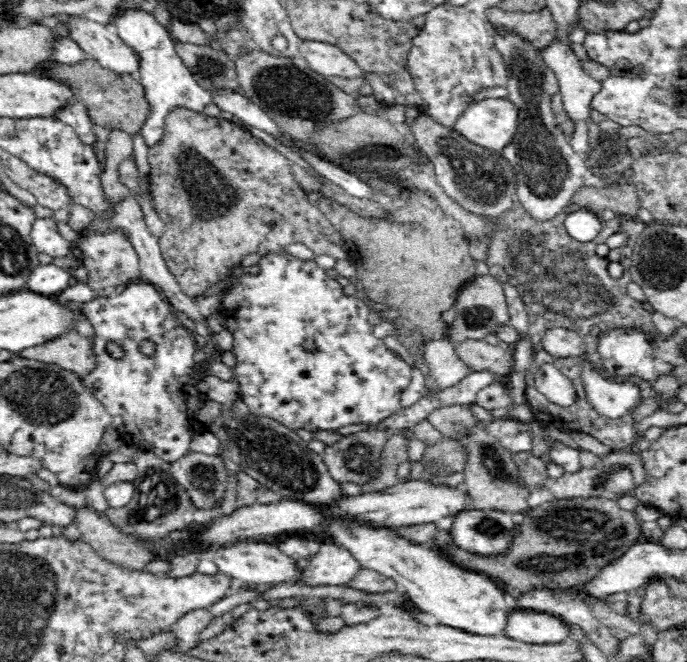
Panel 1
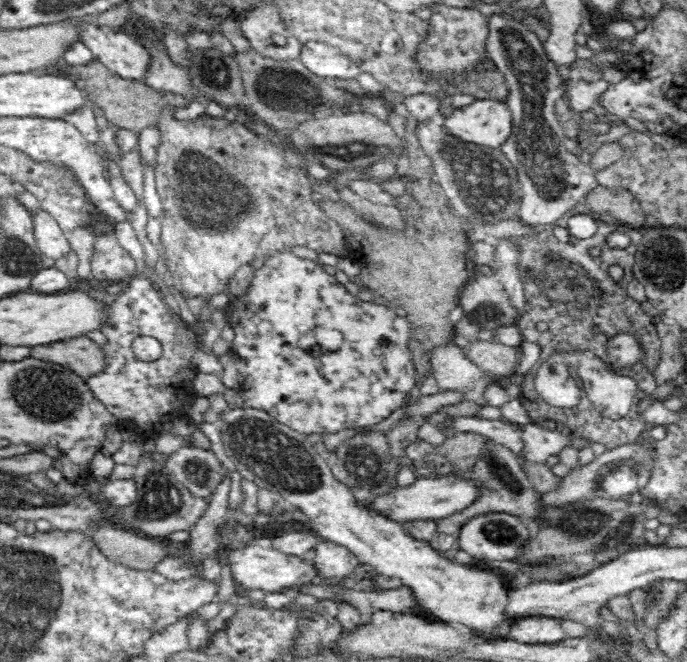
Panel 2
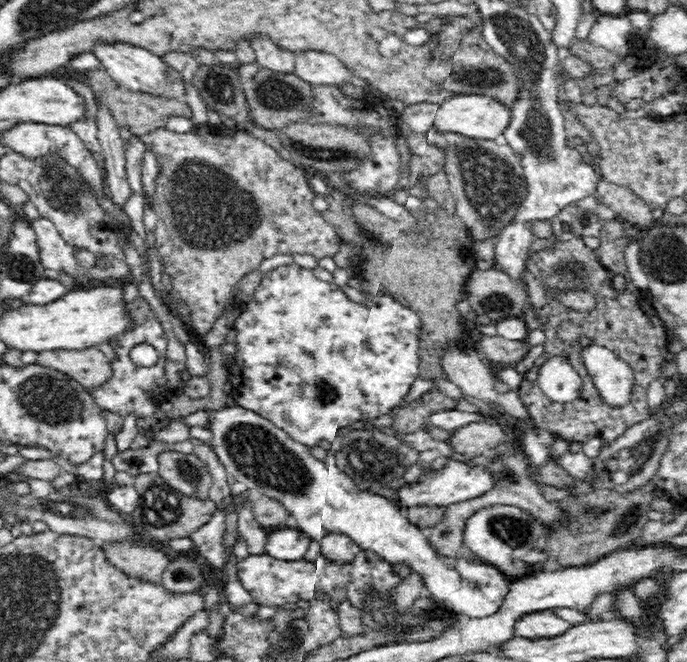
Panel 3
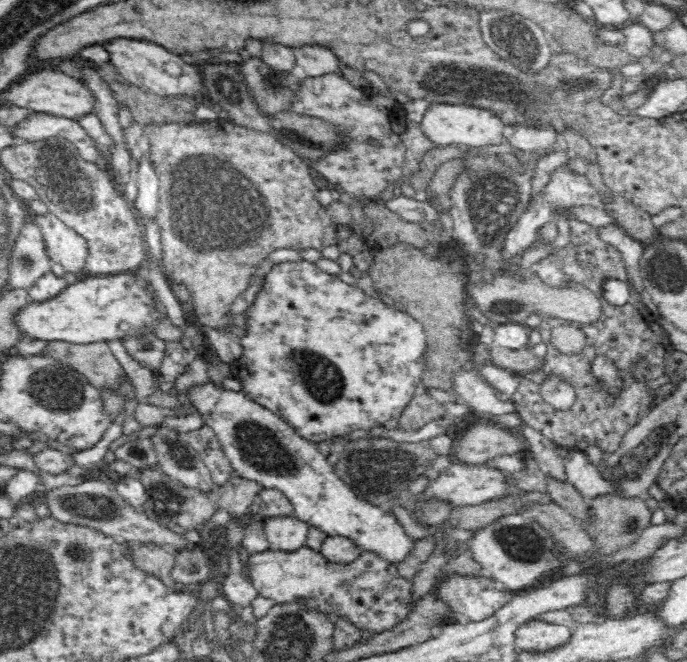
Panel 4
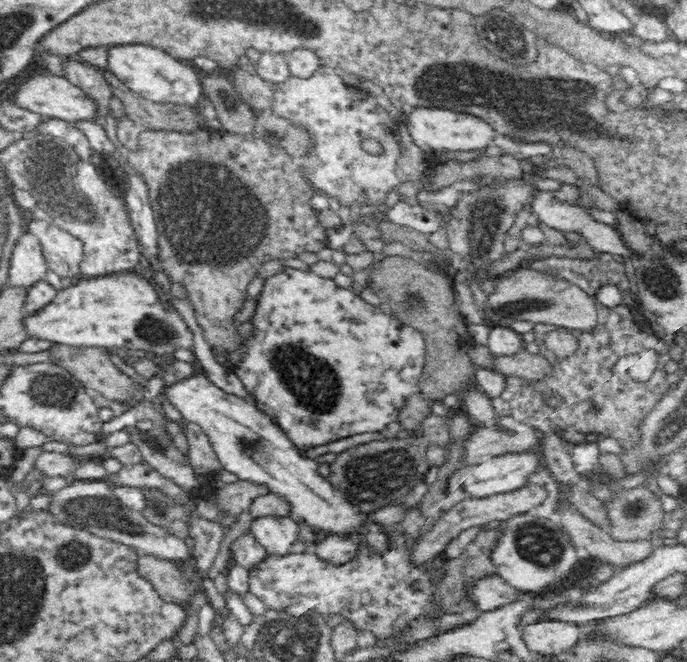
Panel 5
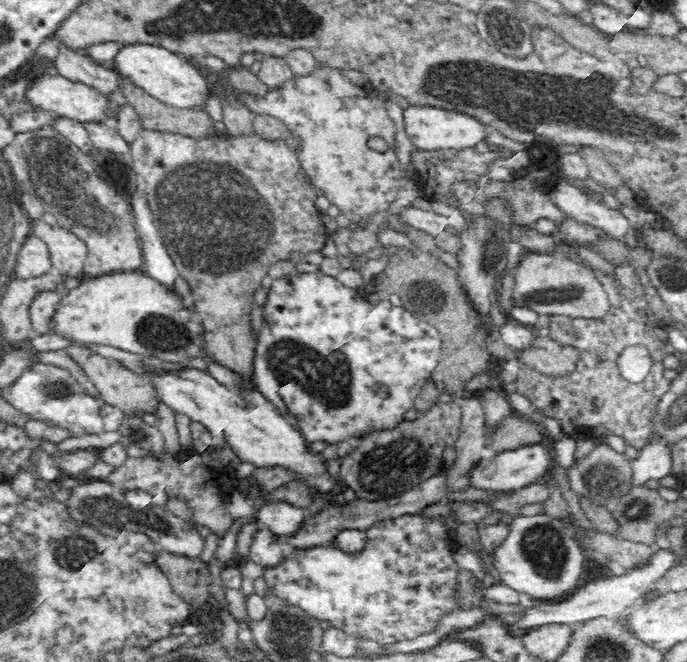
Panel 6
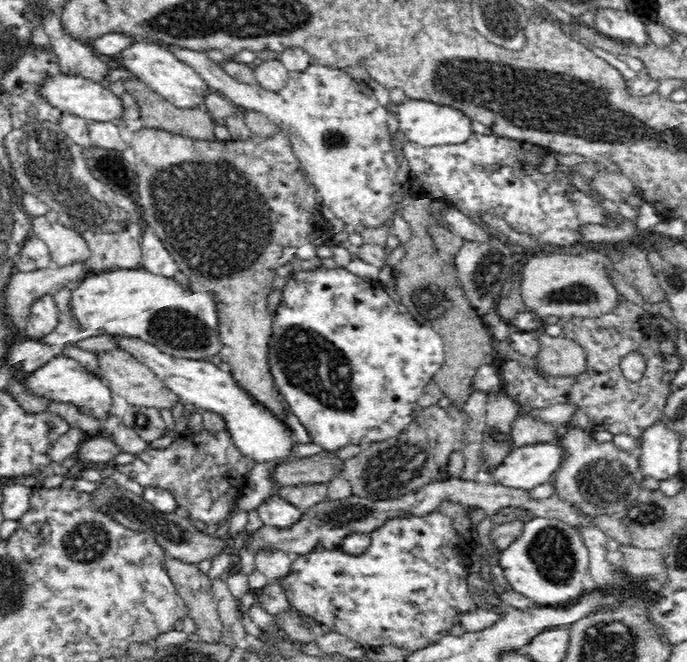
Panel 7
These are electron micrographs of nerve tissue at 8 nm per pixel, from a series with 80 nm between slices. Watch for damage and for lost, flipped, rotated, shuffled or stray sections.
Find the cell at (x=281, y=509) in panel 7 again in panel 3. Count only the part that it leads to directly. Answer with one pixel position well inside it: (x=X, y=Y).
(x=282, y=543)

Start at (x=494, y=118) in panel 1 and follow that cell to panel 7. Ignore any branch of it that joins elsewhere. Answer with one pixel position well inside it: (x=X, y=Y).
(x=428, y=123)

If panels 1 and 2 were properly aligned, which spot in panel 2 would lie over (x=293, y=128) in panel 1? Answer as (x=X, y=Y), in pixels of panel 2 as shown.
(x=293, y=128)

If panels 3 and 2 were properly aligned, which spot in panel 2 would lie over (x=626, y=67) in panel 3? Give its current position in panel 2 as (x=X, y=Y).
(x=624, y=74)

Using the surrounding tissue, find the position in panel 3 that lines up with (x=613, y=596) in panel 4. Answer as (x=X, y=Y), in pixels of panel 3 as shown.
(x=615, y=589)

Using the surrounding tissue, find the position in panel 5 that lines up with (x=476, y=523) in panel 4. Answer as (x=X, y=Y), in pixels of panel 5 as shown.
(x=483, y=519)

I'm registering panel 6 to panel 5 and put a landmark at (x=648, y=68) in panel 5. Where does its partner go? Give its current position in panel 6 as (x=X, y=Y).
(x=660, y=59)

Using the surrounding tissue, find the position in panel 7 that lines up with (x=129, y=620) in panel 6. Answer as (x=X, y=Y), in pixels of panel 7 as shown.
(x=131, y=623)

